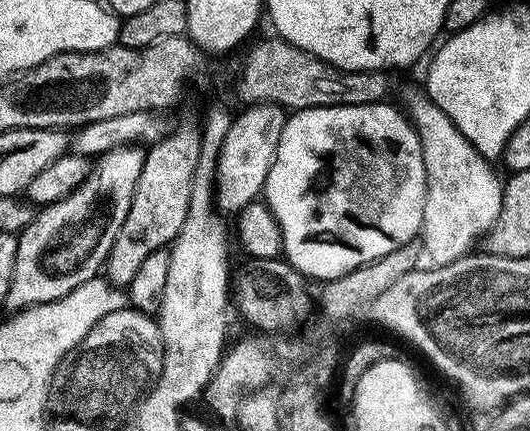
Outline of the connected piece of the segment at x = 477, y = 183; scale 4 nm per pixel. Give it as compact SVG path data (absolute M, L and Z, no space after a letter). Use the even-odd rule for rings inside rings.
M420 91L413 93L403 104L404 112L414 129L417 130L423 159L425 160L425 179L427 188L425 190L425 214L423 215L423 227L419 238L421 251L420 268L440 271L456 261L462 261L464 257L474 252L473 244L480 242L493 228L494 223L501 217L501 207L504 199L502 182L497 182L488 160L482 159L470 142L456 129L451 119L436 106L429 98L428 93Z

